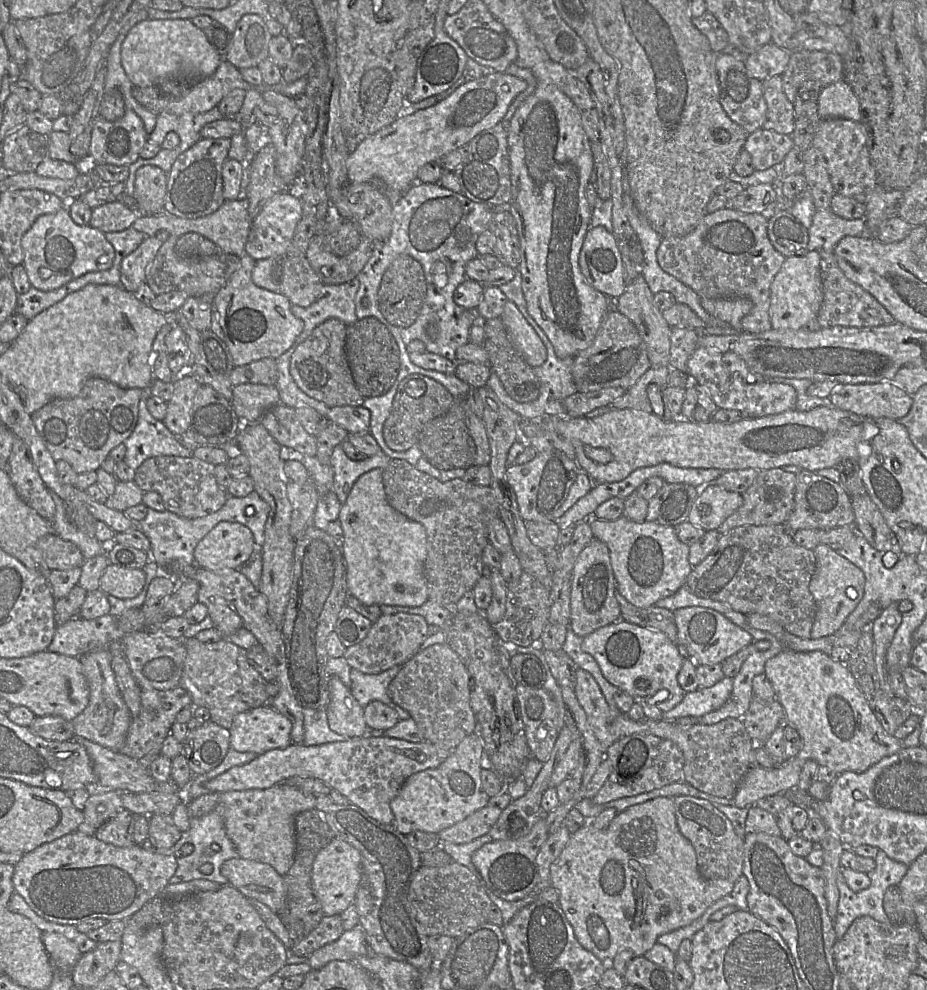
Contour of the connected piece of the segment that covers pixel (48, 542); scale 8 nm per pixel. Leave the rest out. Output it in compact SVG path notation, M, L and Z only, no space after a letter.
M54 533L40 538L36 548L50 570L66 570L81 566L85 561L80 549L72 542L61 539Z

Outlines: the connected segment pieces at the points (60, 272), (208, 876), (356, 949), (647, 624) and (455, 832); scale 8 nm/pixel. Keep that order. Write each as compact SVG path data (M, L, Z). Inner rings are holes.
M66 208L37 218L22 237L21 245L29 281L42 291L56 290L89 272L108 270L115 258L115 249L105 234L90 225L78 225Z
M216 811L191 818L190 827L187 831L181 833L178 842L172 848L172 854L176 857L177 870L169 880L169 885L198 879L217 882L221 886L228 885L228 880L221 874L221 866L225 861L239 857L234 844L227 835L223 818ZM184 844L193 845L193 853L181 856L179 849Z
M361 925L344 931L340 938L316 950L309 958L298 957L288 951L287 964L308 963L313 970L319 970L331 961L339 960L355 963L360 956L372 953L367 942L366 933Z
M617 589L615 597L621 610L621 619L643 628L649 628L664 633L668 638L677 643L678 632L674 613L671 610L651 606L638 608L628 602Z
M487 805L462 821L438 833L442 842L466 844L489 832L498 820L502 809Z

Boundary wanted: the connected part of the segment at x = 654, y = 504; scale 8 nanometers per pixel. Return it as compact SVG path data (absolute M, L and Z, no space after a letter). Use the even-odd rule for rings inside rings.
M665 483L648 502L647 522L676 527L686 522L701 487Z

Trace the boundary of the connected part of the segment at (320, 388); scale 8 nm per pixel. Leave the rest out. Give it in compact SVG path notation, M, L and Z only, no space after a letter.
M331 318L318 325L310 336L297 346L290 359L290 374L308 396L327 406L363 406L365 397L358 390L349 367L346 352L347 325Z

